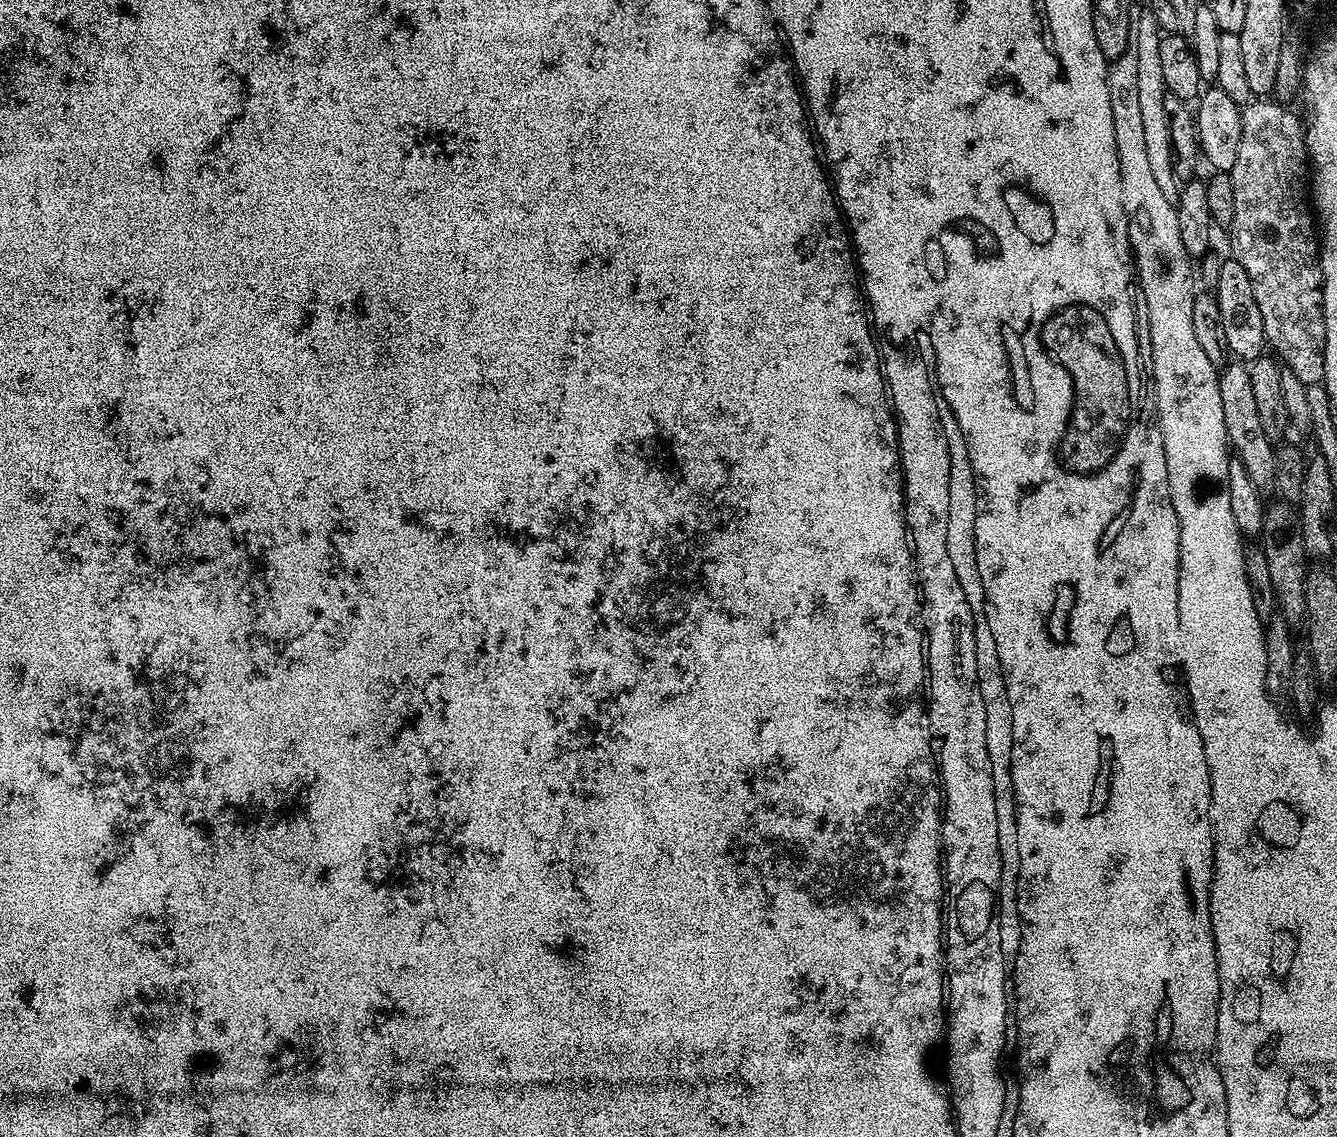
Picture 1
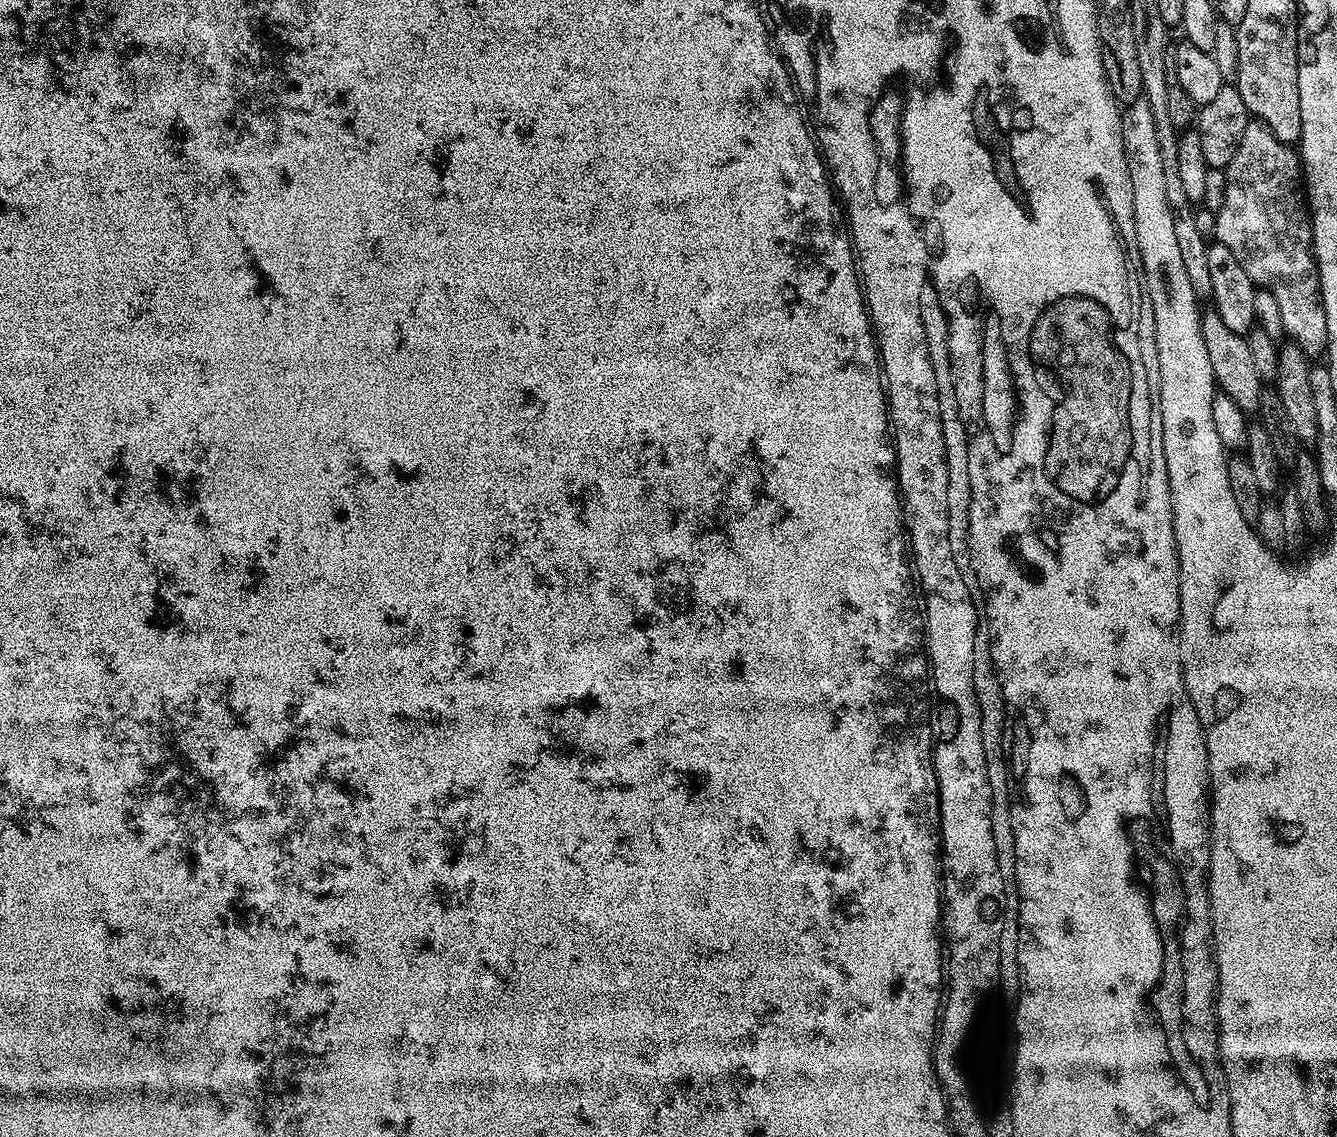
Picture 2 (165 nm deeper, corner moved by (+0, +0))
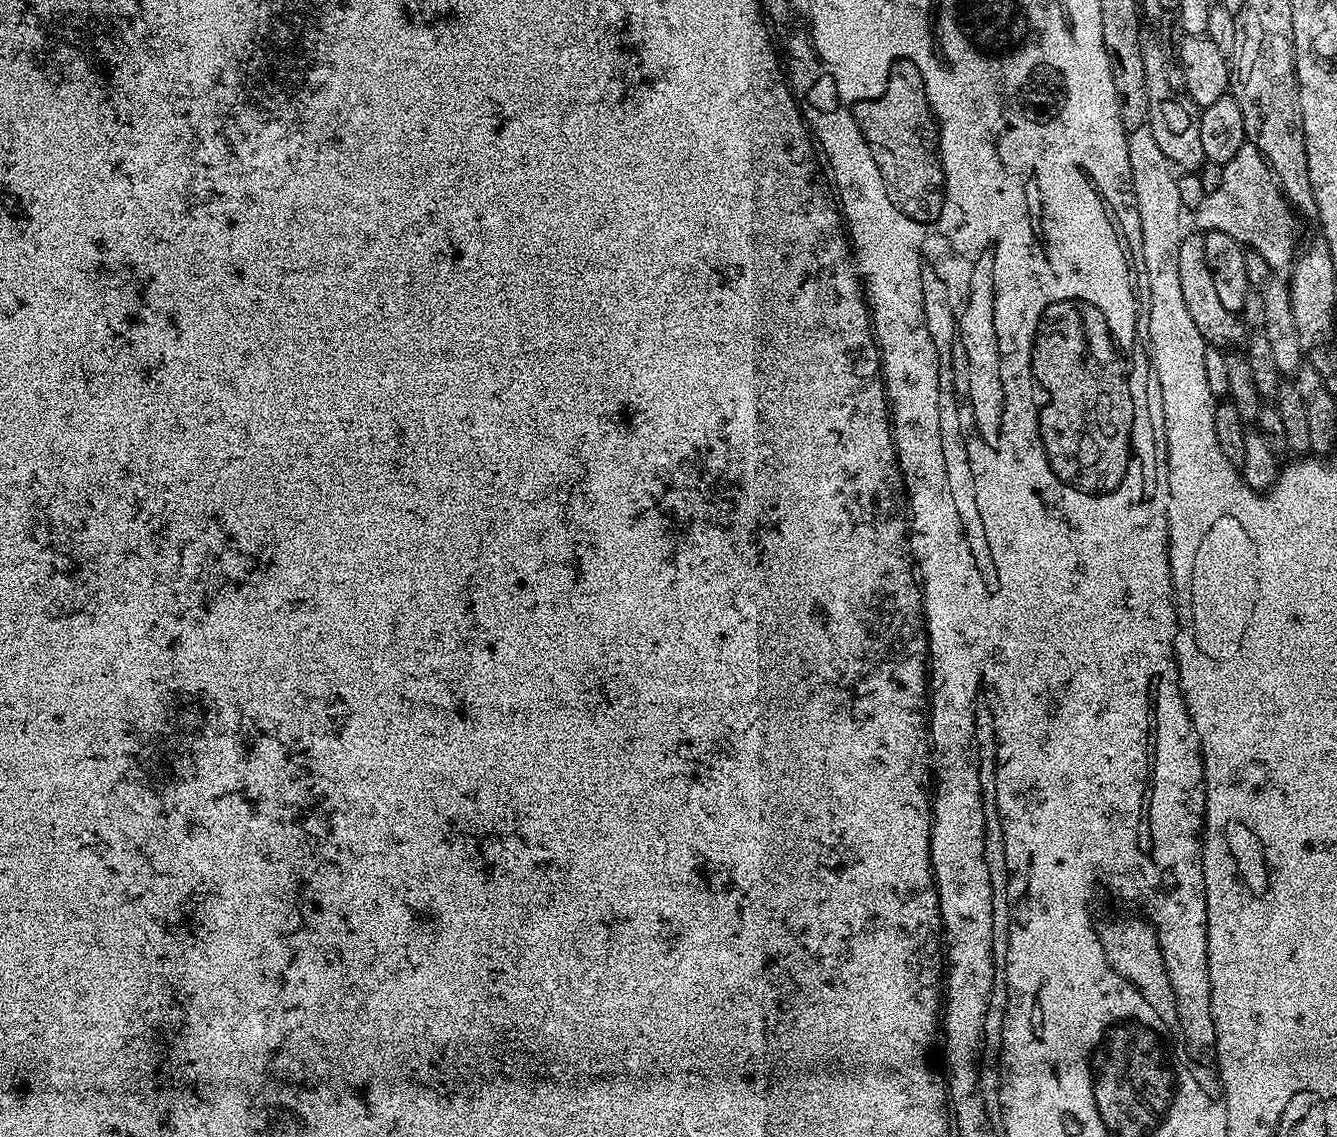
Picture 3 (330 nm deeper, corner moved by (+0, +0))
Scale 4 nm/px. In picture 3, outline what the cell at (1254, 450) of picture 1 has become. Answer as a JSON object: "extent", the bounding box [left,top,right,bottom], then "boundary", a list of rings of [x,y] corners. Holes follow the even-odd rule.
{"extent":[1178,233,1246,348],"boundary":[[[1185,233],[1181,237],[1178,254],[1178,279],[1181,280],[1182,298],[1186,301],[1186,308],[1194,326],[1202,334],[1205,343],[1211,347],[1229,348],[1241,345],[1246,338],[1246,328],[1243,321],[1219,301],[1215,290],[1213,274],[1210,273],[1209,262],[1206,260],[1204,236],[1201,233]]]}

